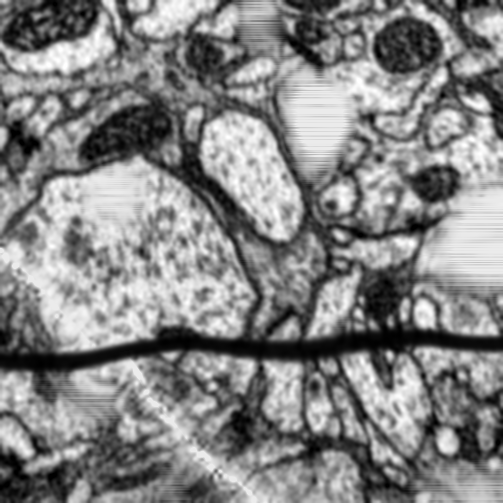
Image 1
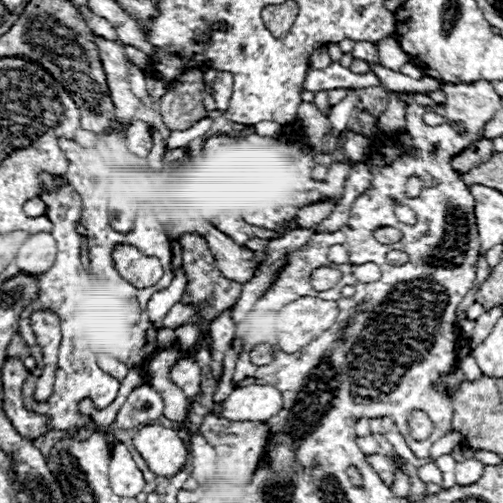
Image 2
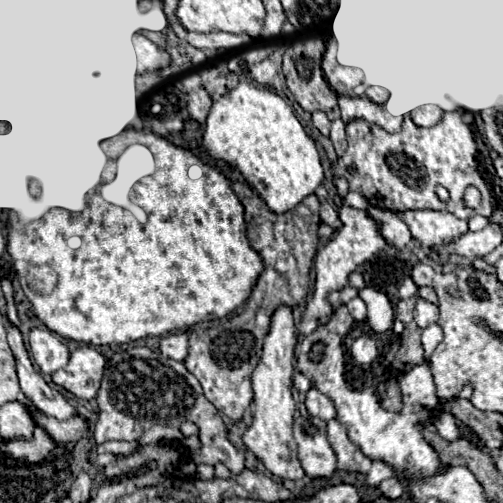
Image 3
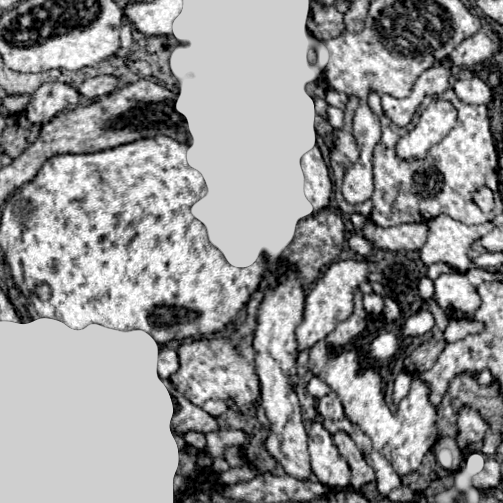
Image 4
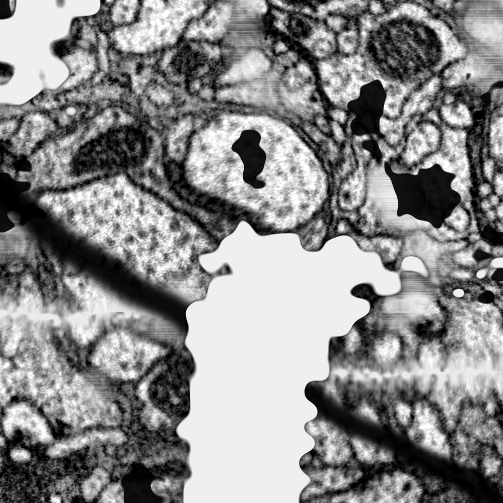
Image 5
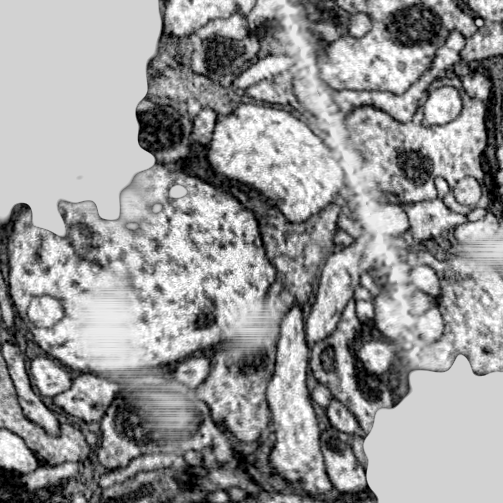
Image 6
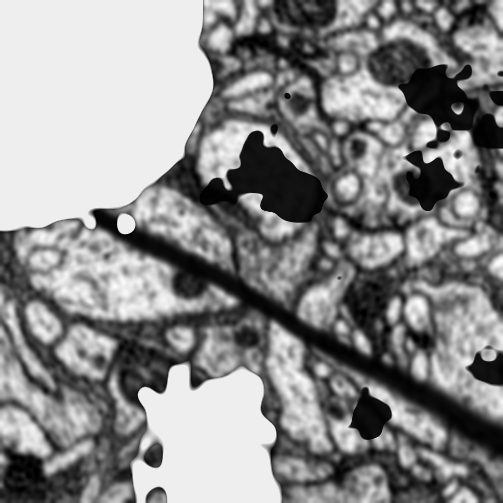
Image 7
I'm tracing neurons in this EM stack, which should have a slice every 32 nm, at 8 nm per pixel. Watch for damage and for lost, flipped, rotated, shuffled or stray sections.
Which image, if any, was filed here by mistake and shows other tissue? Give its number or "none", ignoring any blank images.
2

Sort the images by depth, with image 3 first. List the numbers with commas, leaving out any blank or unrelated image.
3, 6, 7, 1, 5, 4

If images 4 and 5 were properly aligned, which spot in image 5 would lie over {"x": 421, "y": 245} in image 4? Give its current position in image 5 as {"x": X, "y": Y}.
{"x": 394, "y": 260}

